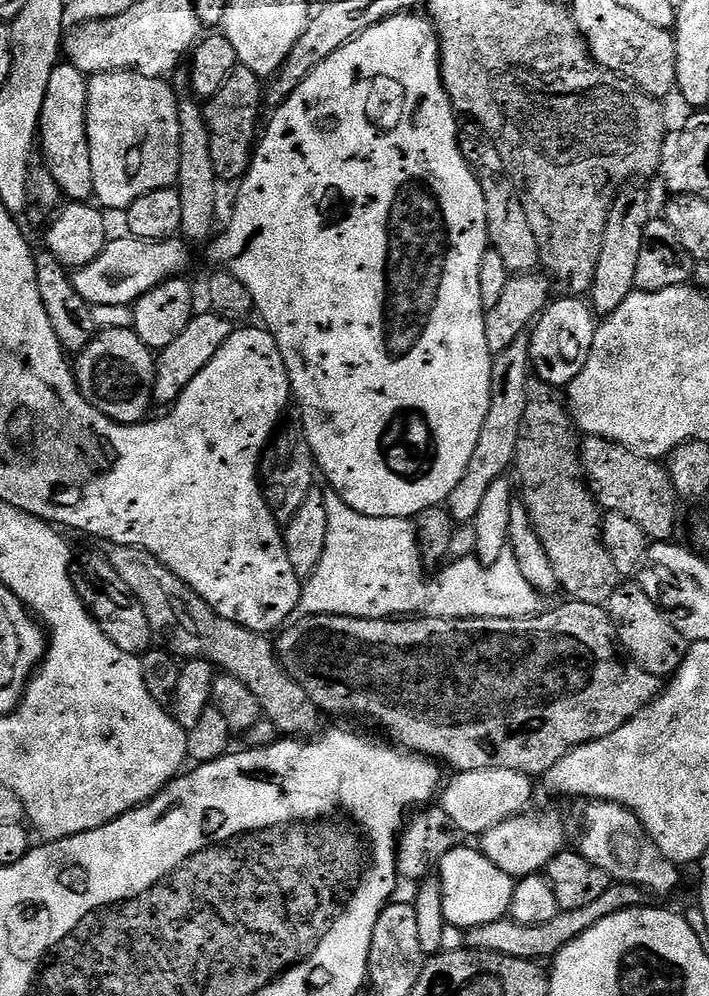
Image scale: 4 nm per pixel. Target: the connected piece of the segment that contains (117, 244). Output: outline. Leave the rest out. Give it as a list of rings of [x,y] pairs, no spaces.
[[[109,239],[107,246],[94,258],[94,262],[85,268],[75,269],[71,273],[74,290],[82,294],[86,303],[93,306],[129,306],[141,300],[146,293],[164,280],[180,278],[188,268],[189,245],[183,239],[170,240],[124,240]]]

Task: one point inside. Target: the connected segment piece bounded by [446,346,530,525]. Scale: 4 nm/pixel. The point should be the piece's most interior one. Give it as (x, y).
(496, 451)

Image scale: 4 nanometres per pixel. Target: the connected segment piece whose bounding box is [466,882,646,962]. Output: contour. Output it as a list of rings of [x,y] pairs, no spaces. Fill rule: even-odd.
[[[614,882],[608,887],[606,894],[601,894],[595,902],[590,902],[590,906],[578,906],[578,910],[561,911],[554,918],[550,918],[550,922],[520,924],[517,920],[505,918],[469,928],[466,932],[466,944],[469,949],[478,952],[497,952],[503,956],[544,962],[544,959],[547,961],[549,958],[555,958],[566,945],[574,942],[574,938],[586,934],[590,926],[602,922],[602,918],[610,918],[610,914],[618,914],[622,910],[641,907],[645,903],[644,896],[646,897],[645,889],[639,888],[637,884]]]

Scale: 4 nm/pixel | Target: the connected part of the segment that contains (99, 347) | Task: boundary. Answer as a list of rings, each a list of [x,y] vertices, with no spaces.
[[[106,328],[97,331],[96,337],[75,357],[74,375],[80,392],[98,409],[103,416],[115,424],[139,424],[149,415],[148,407],[153,407],[152,387],[156,381],[156,356],[147,348],[132,328]]]

